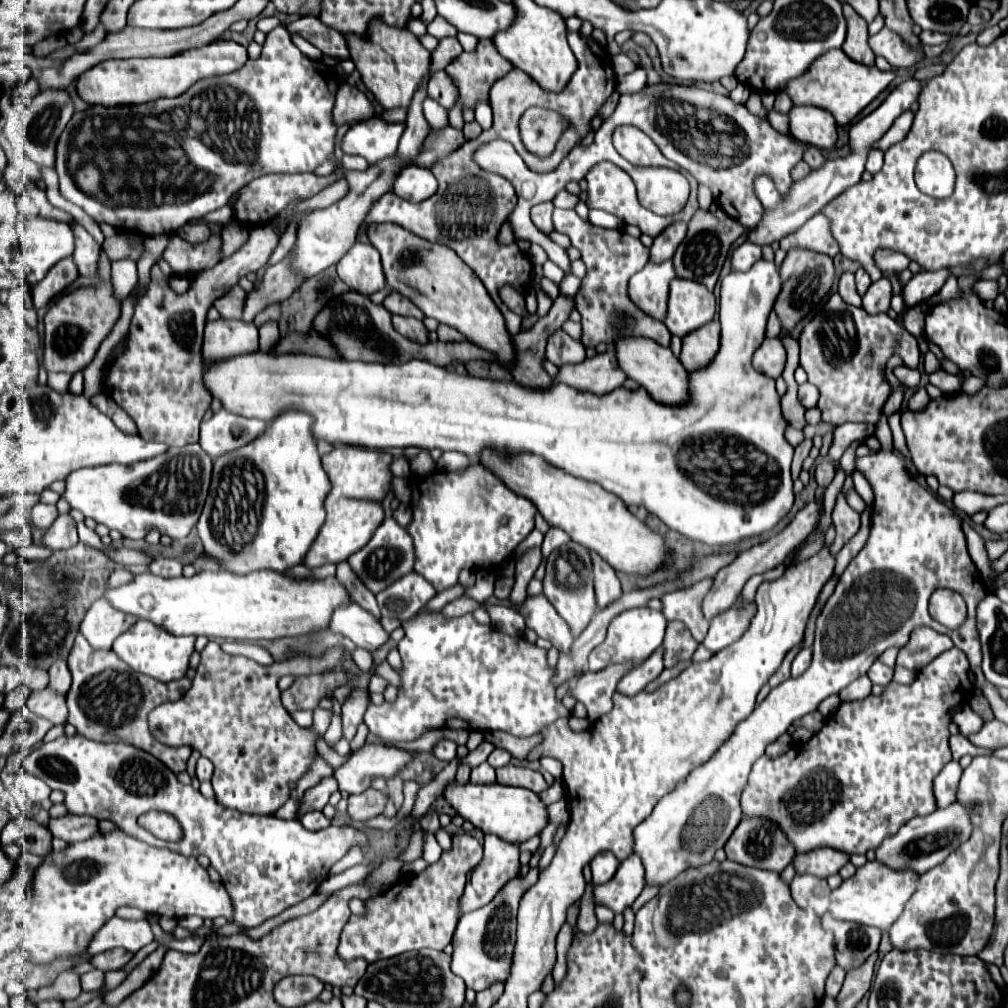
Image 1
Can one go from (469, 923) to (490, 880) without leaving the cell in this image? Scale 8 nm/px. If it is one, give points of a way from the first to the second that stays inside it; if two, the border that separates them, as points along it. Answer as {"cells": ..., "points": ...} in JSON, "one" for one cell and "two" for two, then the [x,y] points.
{"cells":"two","points":[[463,913],[485,906],[496,897],[499,889],[502,889],[510,880],[520,876]]}

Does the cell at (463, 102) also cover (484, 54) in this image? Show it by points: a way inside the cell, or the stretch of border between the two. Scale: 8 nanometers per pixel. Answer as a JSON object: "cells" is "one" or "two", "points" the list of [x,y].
{"cells":"one","points":[[473,78]]}

